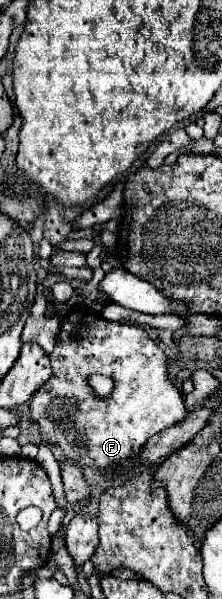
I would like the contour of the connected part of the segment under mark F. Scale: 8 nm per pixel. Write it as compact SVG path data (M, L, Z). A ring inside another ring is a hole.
M73 311L61 317L61 333L51 353L53 375L33 395L31 417L41 427L41 437L53 441L55 447L69 457L69 449L77 449L79 463L97 469L105 479L139 467L139 449L149 437L179 423L187 409L175 383L167 377L167 361L159 345L145 335L143 327L111 323L97 313ZM101 373L115 381L109 399L95 399L87 385L89 375Z

